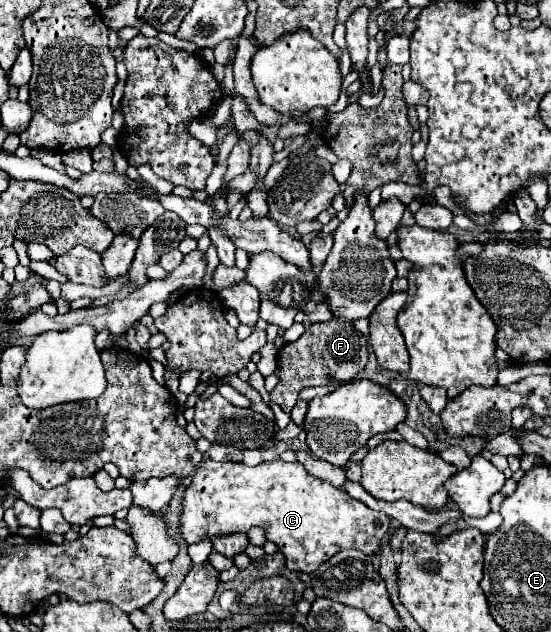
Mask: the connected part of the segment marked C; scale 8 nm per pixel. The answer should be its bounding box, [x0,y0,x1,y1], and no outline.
[179,459,391,573]

